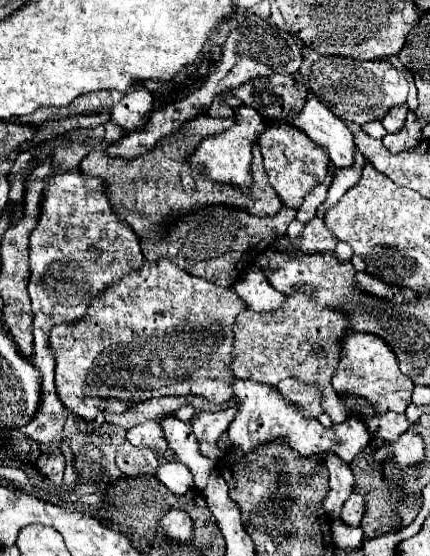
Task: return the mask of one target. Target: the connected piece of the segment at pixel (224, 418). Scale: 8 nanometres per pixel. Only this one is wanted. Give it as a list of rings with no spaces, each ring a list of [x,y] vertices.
[[[228,408],[228,410],[220,410],[220,412],[200,412],[200,414],[192,416],[190,426],[194,428],[194,436],[198,436],[202,456],[206,456],[214,462],[222,458],[222,450],[218,450],[218,440],[226,432],[234,414],[236,414],[236,410]]]

